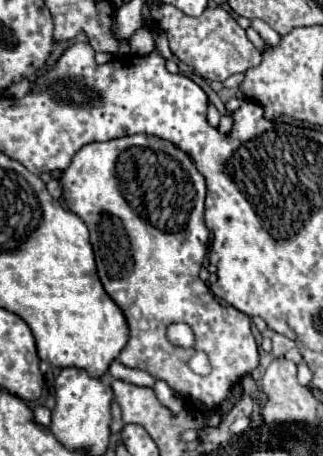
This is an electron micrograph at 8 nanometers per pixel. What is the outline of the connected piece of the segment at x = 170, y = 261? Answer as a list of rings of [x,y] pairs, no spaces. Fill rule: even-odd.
[[[118,137],[104,143],[84,145],[74,155],[70,167],[62,173],[60,185],[66,207],[74,211],[90,231],[90,243],[96,253],[96,267],[104,289],[126,317],[130,339],[120,351],[118,361],[126,367],[148,371],[154,379],[168,381],[168,385],[184,399],[202,401],[202,405],[198,405],[200,411],[212,411],[224,403],[230,387],[258,365],[258,347],[250,331],[250,317],[230,305],[222,307],[210,293],[208,285],[198,277],[208,253],[210,231],[204,223],[206,179],[194,167],[192,159],[182,149],[160,137]],[[150,195],[160,197],[156,199],[158,205],[150,203]],[[178,321],[188,323],[194,329],[194,347],[182,349],[168,343],[166,327]],[[196,351],[204,351],[212,363],[212,373],[208,377],[196,375],[188,365]]]

